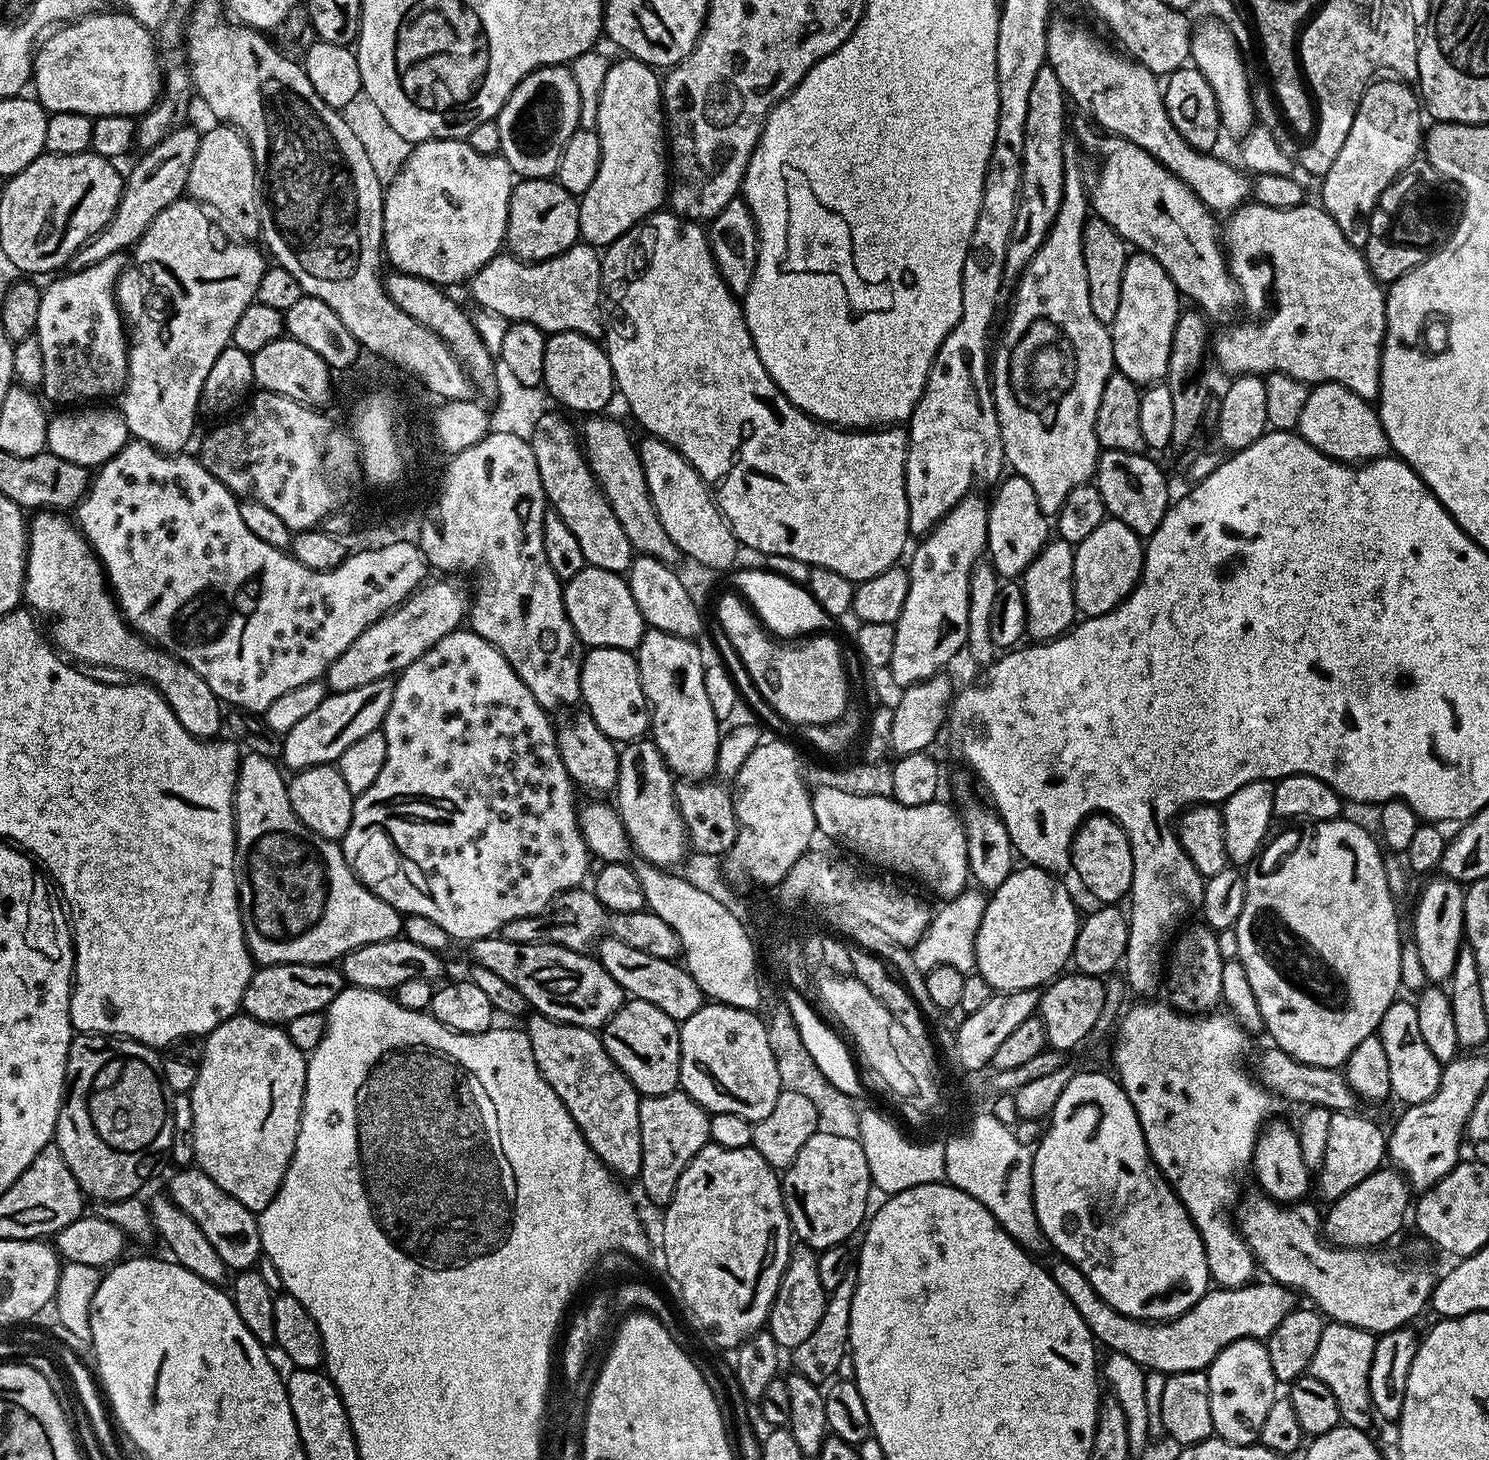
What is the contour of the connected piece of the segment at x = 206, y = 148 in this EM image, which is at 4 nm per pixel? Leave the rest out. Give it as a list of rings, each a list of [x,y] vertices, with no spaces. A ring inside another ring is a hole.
[[[215,127],[200,137],[197,154],[190,167],[187,195],[207,206],[213,213],[221,212],[240,235],[237,237],[248,242],[255,241],[260,236],[260,197],[254,154],[246,138],[235,128]]]

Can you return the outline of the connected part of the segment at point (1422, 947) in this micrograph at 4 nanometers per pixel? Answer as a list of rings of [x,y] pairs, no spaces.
[[[1440,874],[1437,875],[1437,880],[1432,880],[1428,885],[1425,886],[1424,889],[1420,892],[1420,901],[1416,904],[1416,917],[1412,920],[1412,936],[1416,939],[1416,956],[1420,959],[1420,968],[1425,972],[1426,975],[1429,976],[1429,981],[1432,982],[1446,982],[1450,978],[1450,974],[1454,970],[1454,962],[1458,962],[1458,954],[1460,953],[1460,949],[1465,947],[1466,937],[1464,935],[1464,894],[1465,889],[1461,887],[1457,881],[1449,880],[1447,876]]]

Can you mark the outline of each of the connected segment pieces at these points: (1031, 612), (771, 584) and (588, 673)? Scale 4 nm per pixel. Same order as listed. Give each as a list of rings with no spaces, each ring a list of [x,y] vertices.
[[[1059,538],[1049,539],[1044,548],[1030,562],[1022,577],[1022,587],[1026,598],[1027,635],[1033,641],[1055,640],[1063,636],[1078,620],[1078,609],[1074,598],[1074,554],[1075,547]]]
[[[766,568],[735,572],[731,575],[733,574],[733,584],[738,588],[737,593],[745,598],[769,633],[780,638],[800,638],[827,631],[834,624],[833,617],[822,610],[817,600],[809,594],[807,587],[794,584]]]
[[[588,648],[580,675],[580,698],[587,715],[611,740],[631,742],[649,735],[652,714],[642,690],[635,655],[623,648]]]

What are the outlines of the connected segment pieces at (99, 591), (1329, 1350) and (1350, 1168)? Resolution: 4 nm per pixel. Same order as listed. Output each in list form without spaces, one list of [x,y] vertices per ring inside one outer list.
[[[40,510],[33,516],[36,517],[33,520],[31,517],[28,524],[28,557],[24,567],[22,600],[33,613],[48,616],[55,647],[73,661],[81,660],[76,661],[81,665],[117,668],[120,672],[129,672],[132,675],[129,677],[151,684],[190,735],[215,737],[220,724],[222,728],[222,702],[214,690],[206,686],[193,668],[176,659],[171,652],[148,643],[140,633],[128,627],[96,552],[75,523],[64,517],[67,515],[56,510]]]
[[[1335,1322],[1325,1323],[1317,1350],[1307,1369],[1314,1378],[1318,1378],[1318,1382],[1330,1386],[1330,1394],[1334,1394],[1338,1402],[1341,1421],[1350,1428],[1368,1430],[1371,1429],[1372,1420],[1374,1421],[1368,1379],[1376,1341],[1377,1337],[1373,1333],[1362,1330],[1358,1326]]]
[[[1359,1111],[1334,1112],[1330,1118],[1330,1134],[1326,1137],[1324,1167],[1318,1172],[1318,1188],[1328,1202],[1354,1190],[1362,1178],[1370,1178],[1386,1160],[1386,1132]]]

